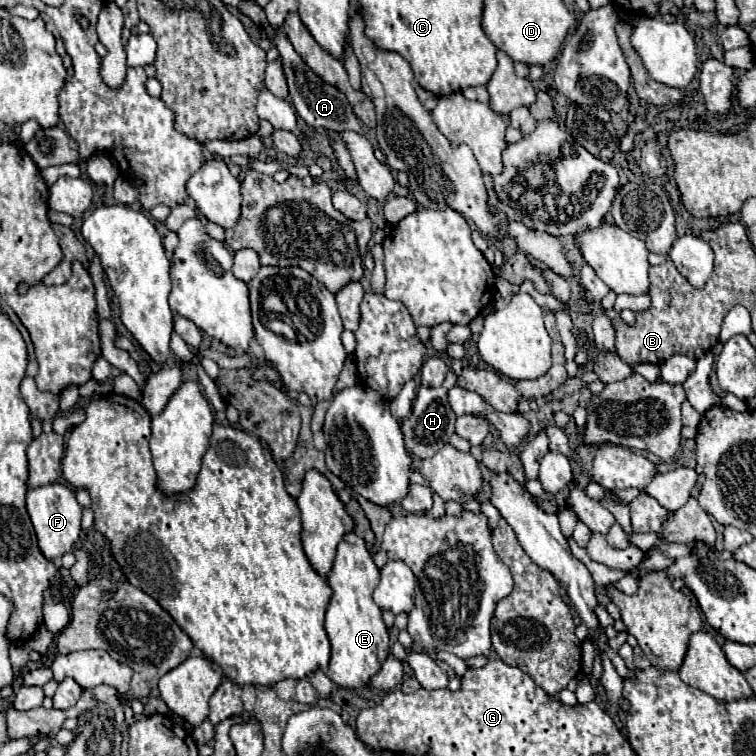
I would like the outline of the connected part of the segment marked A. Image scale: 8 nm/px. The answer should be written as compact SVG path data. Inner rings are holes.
M285 34L281 36L275 36L275 46L277 50L281 52L281 64L283 64L283 72L285 72L285 78L287 78L287 84L289 84L289 98L297 110L297 114L313 128L327 128L327 130L337 130L337 132L343 132L343 130L355 130L355 132L361 132L361 122L357 120L357 116L353 114L347 98L343 92L339 92L335 86L323 82L303 60L301 56L293 50L291 42L287 40Z

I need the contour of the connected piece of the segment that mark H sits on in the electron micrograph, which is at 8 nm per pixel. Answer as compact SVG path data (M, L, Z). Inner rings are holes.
M445 378L445 384L441 384L439 388L425 388L421 386L415 402L413 402L413 410L411 416L407 416L401 422L401 430L405 436L405 446L409 450L409 454L417 456L417 458L429 458L433 454L437 454L437 448L443 448L445 444L449 444L449 438L455 432L455 412L451 410L447 392L449 388L453 388L457 382L457 378Z

